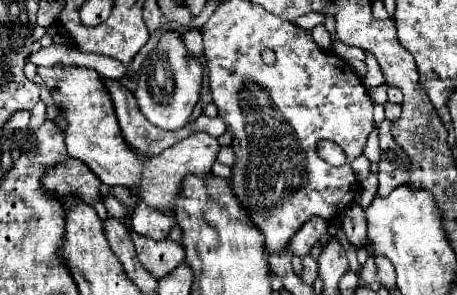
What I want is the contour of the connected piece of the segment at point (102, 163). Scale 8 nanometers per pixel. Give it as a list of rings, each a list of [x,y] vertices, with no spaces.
[[[57,64],[49,68],[39,66],[37,74],[43,78],[45,86],[53,96],[55,106],[61,112],[53,122],[65,134],[67,154],[83,160],[103,184],[107,186],[121,184],[129,188],[137,196],[137,200],[149,204],[151,208],[167,212],[173,208],[173,200],[177,200],[177,194],[181,190],[181,180],[187,174],[211,172],[211,166],[221,148],[217,138],[213,138],[211,134],[193,132],[191,136],[167,148],[163,154],[155,156],[155,160],[145,160],[125,144],[113,112],[111,96],[99,72],[81,66]]]

